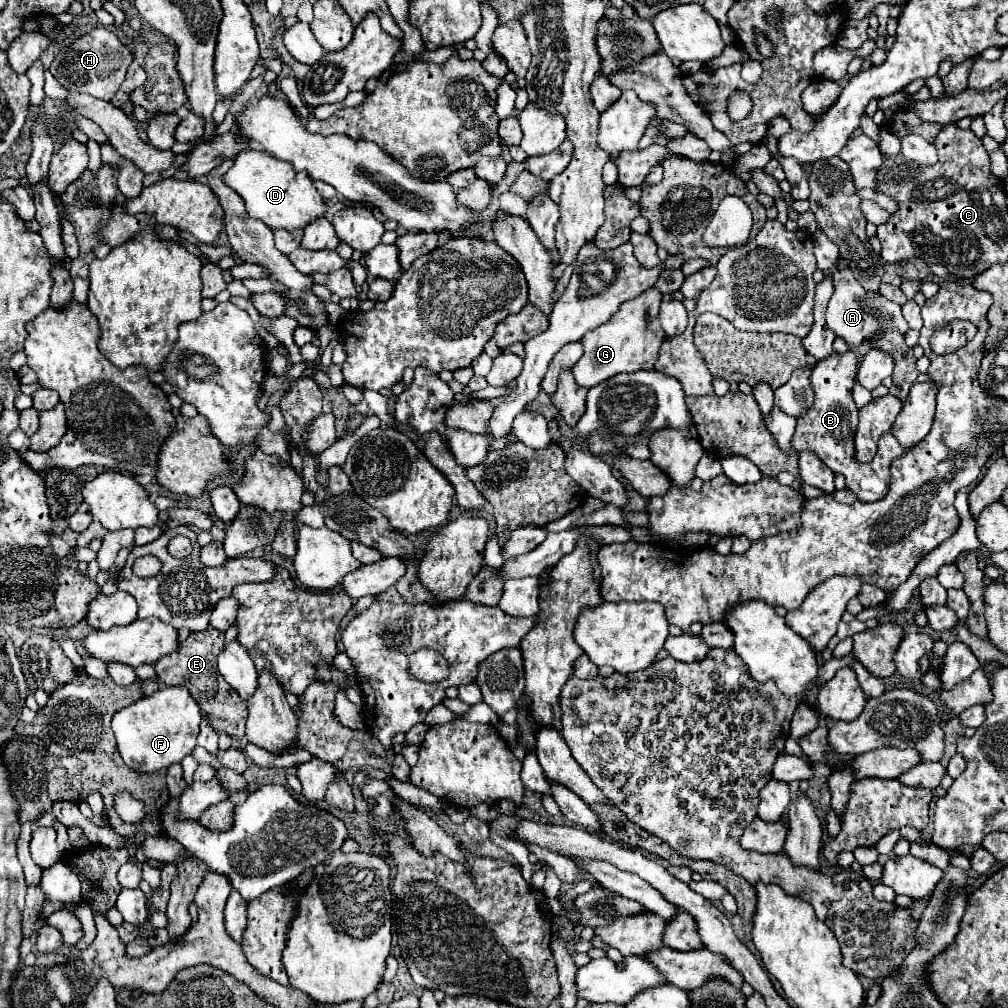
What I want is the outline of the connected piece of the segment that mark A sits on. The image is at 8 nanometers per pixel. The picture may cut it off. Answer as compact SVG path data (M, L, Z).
M849 267L833 271L833 285L835 285L835 293L825 311L825 321L827 321L827 327L835 333L835 337L845 339L847 345L859 347L859 345L871 343L881 331L885 331L889 327L897 329L901 333L909 331L909 325L901 315L901 307L897 303L885 299L883 295L873 295L873 293L865 291L859 285L859 281L853 277L853 271Z

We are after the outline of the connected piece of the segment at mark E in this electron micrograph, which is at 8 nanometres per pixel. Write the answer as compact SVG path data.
M207 627L205 631L191 633L187 641L179 645L177 651L161 657L153 667L163 685L183 685L189 689L193 699L199 703L201 711L211 717L213 727L221 733L229 733L237 739L245 735L245 721L247 721L247 705L237 699L237 693L221 679L221 673L217 671L217 655L223 647L223 633Z

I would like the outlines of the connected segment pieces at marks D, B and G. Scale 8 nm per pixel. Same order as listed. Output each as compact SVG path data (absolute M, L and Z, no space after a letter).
M251 149L237 155L233 167L225 175L225 183L243 197L249 215L253 219L263 221L271 229L285 229L285 231L305 229L311 221L323 217L327 211L325 201L321 199L313 181L309 179L309 175L305 175L305 171L295 171L291 163L275 159L265 151Z
M853 351L839 355L833 353L825 361L819 361L811 373L811 385L815 391L813 405L797 417L797 427L793 435L793 447L799 451L813 451L817 457L833 471L847 479L847 489L851 489L861 501L879 501L887 493L889 465L895 457L903 453L903 447L895 441L891 433L881 437L877 455L871 463L859 463L853 457L853 439L857 431L857 407L851 397L853 377L857 375L857 355Z
M651 287L649 291L643 291L639 297L621 303L617 313L611 315L607 323L587 331L581 339L585 353L573 365L573 375L577 385L595 387L617 373L635 373L641 369L645 371L653 369L659 355L659 347L665 339L665 331L661 329L657 317L659 305L661 305L661 293L655 287Z

